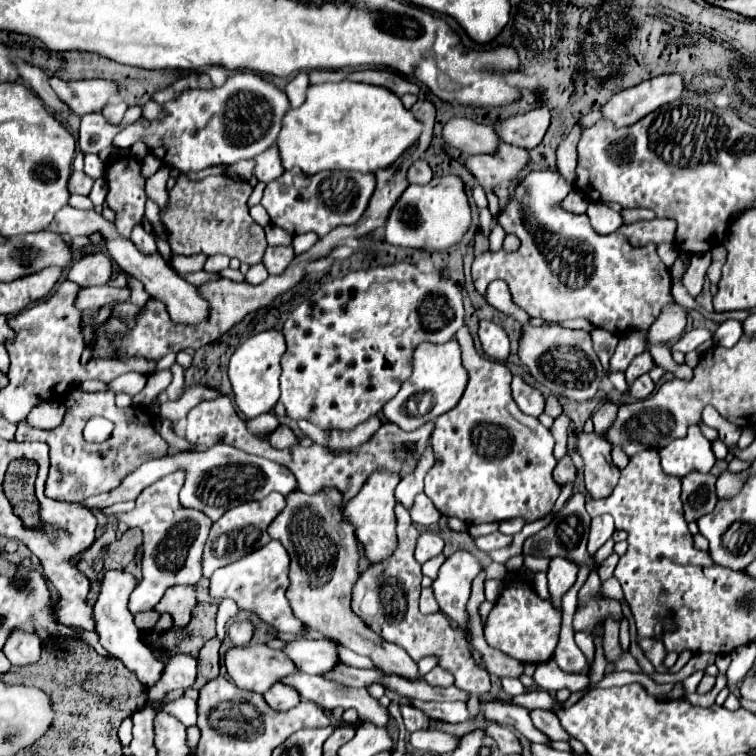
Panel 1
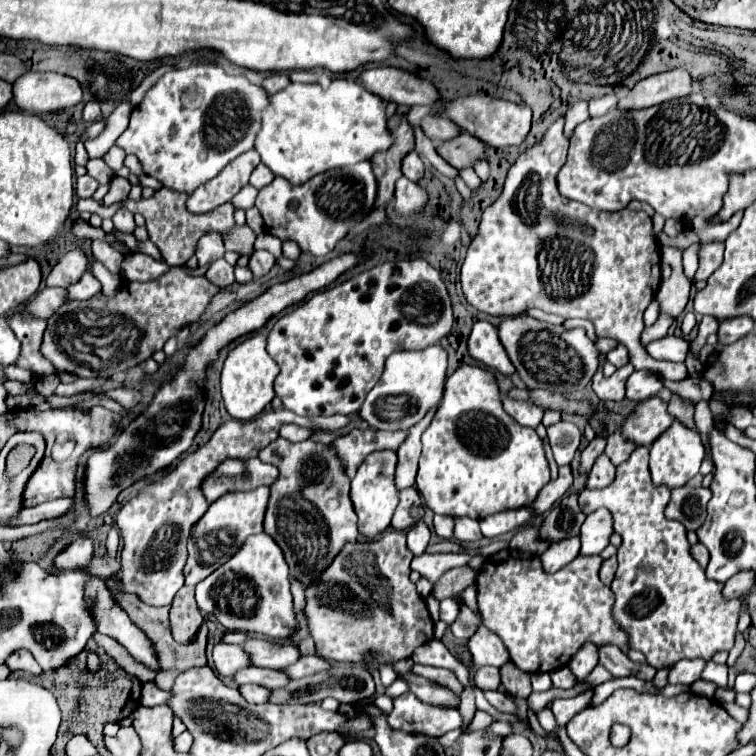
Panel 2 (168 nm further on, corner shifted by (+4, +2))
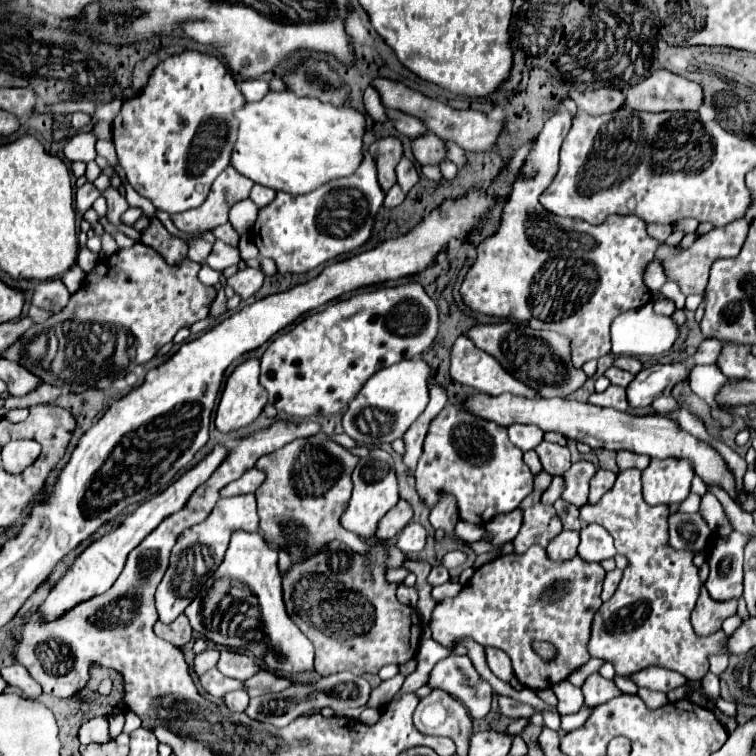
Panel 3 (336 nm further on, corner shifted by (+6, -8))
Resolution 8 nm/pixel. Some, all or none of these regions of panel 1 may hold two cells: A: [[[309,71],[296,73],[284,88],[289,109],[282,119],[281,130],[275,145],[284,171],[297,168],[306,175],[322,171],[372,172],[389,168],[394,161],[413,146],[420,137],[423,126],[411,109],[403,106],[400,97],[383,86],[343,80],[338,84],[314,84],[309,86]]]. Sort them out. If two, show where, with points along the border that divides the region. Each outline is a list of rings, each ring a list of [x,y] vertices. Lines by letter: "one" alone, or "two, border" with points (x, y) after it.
A: two, border (308, 85), (304, 90), (303, 101), (298, 106), (289, 107)

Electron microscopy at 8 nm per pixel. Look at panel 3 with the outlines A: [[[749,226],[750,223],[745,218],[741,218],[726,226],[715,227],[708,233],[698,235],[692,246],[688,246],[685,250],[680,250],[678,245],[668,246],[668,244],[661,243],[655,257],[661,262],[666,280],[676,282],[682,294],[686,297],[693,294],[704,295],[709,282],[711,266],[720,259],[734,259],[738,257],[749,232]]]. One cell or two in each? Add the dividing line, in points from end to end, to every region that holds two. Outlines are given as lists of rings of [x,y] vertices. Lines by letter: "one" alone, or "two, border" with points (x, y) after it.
A: one

